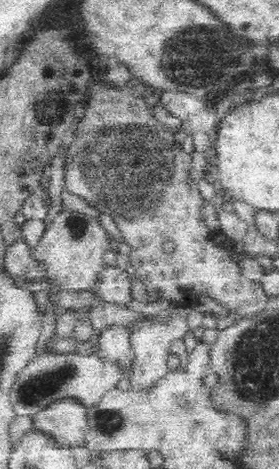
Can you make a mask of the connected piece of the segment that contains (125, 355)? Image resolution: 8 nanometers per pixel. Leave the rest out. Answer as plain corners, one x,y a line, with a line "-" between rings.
111,326
106,327
98,336
98,356
117,364
125,378
132,374
135,361
130,330
125,327

